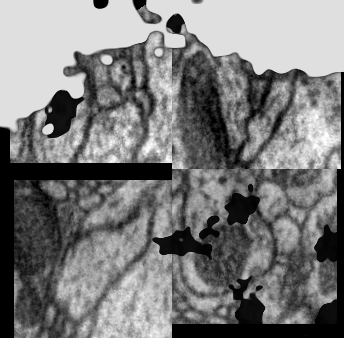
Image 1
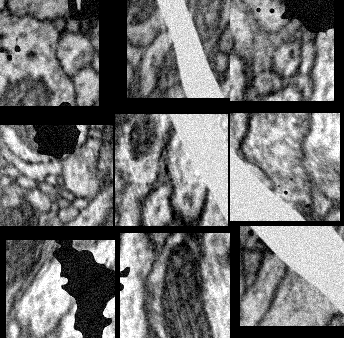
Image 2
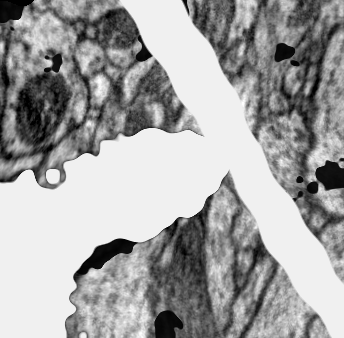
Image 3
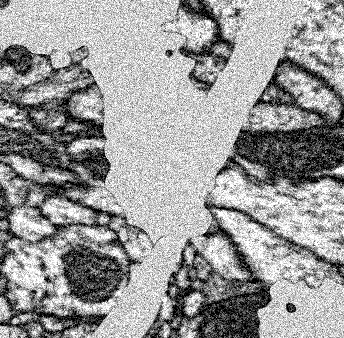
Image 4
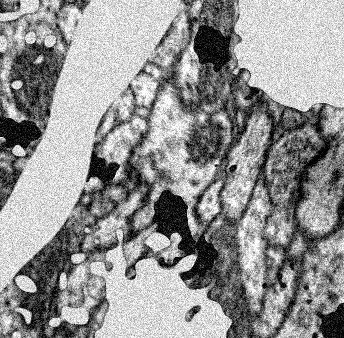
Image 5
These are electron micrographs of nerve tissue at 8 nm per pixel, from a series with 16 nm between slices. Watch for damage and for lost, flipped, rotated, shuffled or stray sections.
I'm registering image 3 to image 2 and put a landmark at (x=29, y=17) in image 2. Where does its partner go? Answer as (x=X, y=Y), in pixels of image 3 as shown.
(x=50, y=14)

